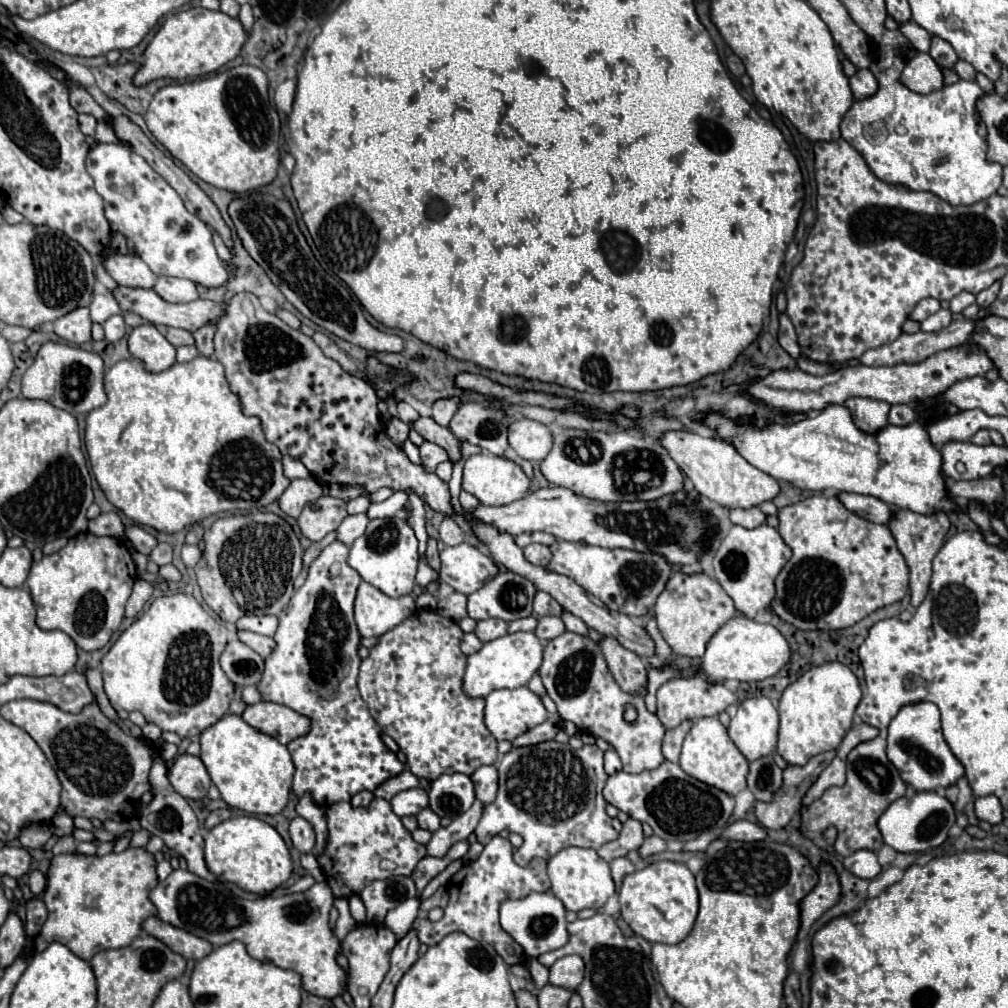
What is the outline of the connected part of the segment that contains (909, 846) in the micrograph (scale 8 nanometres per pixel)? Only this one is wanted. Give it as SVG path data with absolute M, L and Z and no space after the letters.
M916 792L912 798L898 798L892 802L878 820L878 828L888 846L898 852L924 852L928 848L940 846L948 838L950 826L956 822L954 806L948 798L936 792Z

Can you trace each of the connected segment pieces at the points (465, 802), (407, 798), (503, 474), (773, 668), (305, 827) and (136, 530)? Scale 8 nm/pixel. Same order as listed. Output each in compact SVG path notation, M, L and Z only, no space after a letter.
M446 774L430 786L430 808L438 816L454 818L466 812L474 802L474 784L466 774Z
M412 788L396 794L392 800L392 810L402 818L402 816L414 816L422 808L428 806L428 792L424 788Z
M474 454L464 462L462 488L474 494L484 506L504 506L526 496L526 492L530 490L530 478L516 462L508 458L500 458L494 454Z
M734 616L710 638L710 642L706 646L706 654L702 656L702 670L714 682L722 682L726 678L736 678L740 682L758 682L758 680L778 674L786 666L788 660L790 660L790 646L786 642L786 638L780 634L780 630L776 630L772 624L760 624L746 616Z
M296 816L290 822L290 838L292 838L294 846L298 848L298 852L302 852L302 854L310 852L314 848L314 828L302 816Z
M128 526L126 530L124 530L124 534L126 534L126 538L132 542L132 546L138 550L138 552L142 552L142 554L150 554L152 552L152 548L158 544L156 542L156 538L152 536L152 534L148 534L146 530L142 530L140 526Z

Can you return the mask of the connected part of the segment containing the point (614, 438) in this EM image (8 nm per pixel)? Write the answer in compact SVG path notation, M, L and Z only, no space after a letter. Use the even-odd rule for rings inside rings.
M566 430L554 436L550 454L542 460L542 474L554 486L574 488L576 494L586 494L600 502L622 500L654 500L682 490L684 480L676 462L654 438L646 438L624 430ZM636 472L648 472L648 480L632 480ZM628 484L628 492L626 492Z

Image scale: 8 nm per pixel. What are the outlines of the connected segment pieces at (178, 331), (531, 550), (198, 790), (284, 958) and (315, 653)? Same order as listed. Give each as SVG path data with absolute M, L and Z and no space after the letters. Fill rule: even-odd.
M158 326L158 330L164 334L164 338L172 346L184 346L184 344L194 344L194 336L184 330L184 328L170 328L170 326Z
M528 544L524 548L524 554L526 554L526 560L530 560L538 566L548 566L548 562L552 558L550 546L544 546L544 544Z
M180 754L174 760L174 766L170 770L170 782L184 798L190 800L204 798L212 784L204 762L198 756L190 754Z
M174 870L150 892L150 900L158 908L160 920L166 924L184 928L214 946L240 940L252 958L298 972L304 988L316 996L334 998L346 990L346 974L336 964L340 942L328 926L328 912L334 904L334 896L326 882L318 882L302 894L244 900L222 884L212 884L188 870Z
M334 540L312 562L304 586L294 592L286 610L278 616L280 624L274 634L276 648L270 658L266 658L264 676L258 684L262 700L291 707L298 714L312 718L310 732L288 744L296 766L292 790L298 798L310 794L314 802L324 808L350 800L362 790L374 792L382 782L404 770L398 756L392 750L388 752L382 742L380 726L370 716L368 706L356 688L362 659L357 652L360 634L352 608L362 578L346 564L348 550L346 544ZM334 690L338 690L336 698Z

